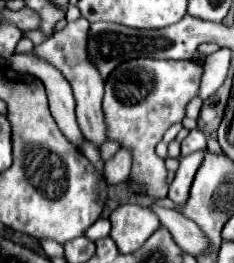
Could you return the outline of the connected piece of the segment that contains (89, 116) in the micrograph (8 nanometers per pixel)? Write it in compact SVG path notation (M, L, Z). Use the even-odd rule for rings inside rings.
M80 18L76 22L68 22L68 26L56 34L52 34L46 42L40 46L34 46L34 54L46 62L50 62L54 68L58 68L64 78L70 82L74 90L76 100L76 120L82 128L82 134L86 140L100 146L106 142L106 126L104 126L104 114L102 114L102 94L104 94L104 78L100 76L98 68L88 58L88 30L90 22L86 18Z

